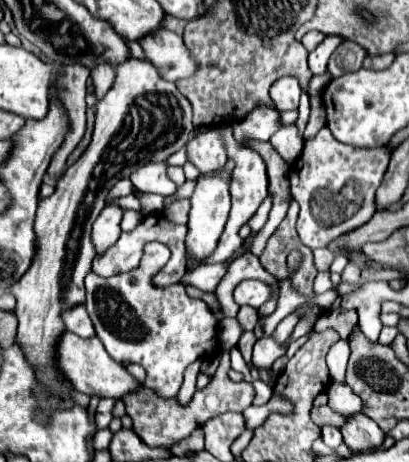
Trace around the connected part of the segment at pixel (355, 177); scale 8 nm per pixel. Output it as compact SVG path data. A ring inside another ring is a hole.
M329 128L305 142L303 154L291 164L289 182L291 196L299 202L301 212L297 220L297 234L311 250L325 248L341 234L363 226L375 214L375 192L387 170L391 148L355 148L337 142Z

